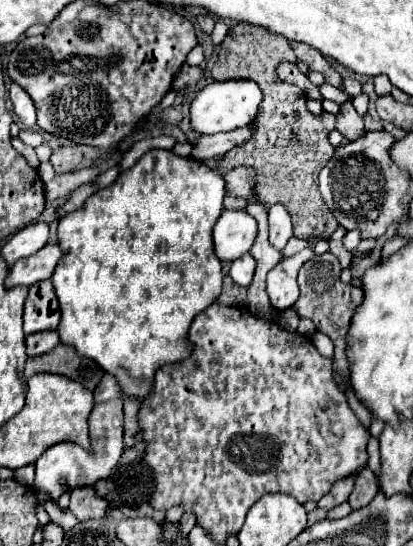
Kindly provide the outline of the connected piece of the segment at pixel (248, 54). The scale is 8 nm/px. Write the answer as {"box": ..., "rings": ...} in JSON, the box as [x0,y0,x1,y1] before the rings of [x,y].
{"box":[212,23,338,237],"rings":[[[238,23],[236,27],[230,27],[228,35],[220,43],[220,53],[212,69],[212,77],[216,81],[252,79],[260,85],[264,93],[260,113],[254,119],[254,125],[258,127],[256,135],[252,137],[252,141],[226,153],[226,159],[220,165],[220,173],[232,169],[234,165],[254,167],[256,193],[260,201],[266,207],[282,203],[292,215],[296,237],[330,237],[338,229],[338,221],[330,213],[318,191],[318,171],[326,163],[326,155],[318,149],[318,143],[328,143],[328,133],[336,129],[336,115],[326,111],[322,111],[320,115],[310,113],[306,109],[304,91],[292,83],[282,81],[276,75],[276,67],[282,61],[296,63],[290,41],[250,23]]]}

